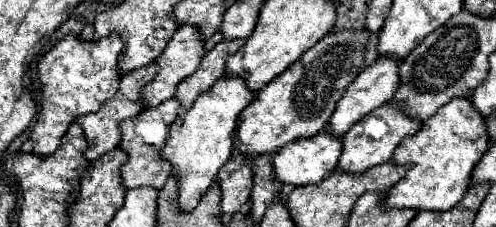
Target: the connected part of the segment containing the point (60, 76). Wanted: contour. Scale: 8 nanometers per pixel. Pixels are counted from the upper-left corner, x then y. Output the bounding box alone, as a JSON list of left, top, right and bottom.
[29,35,123,157]

